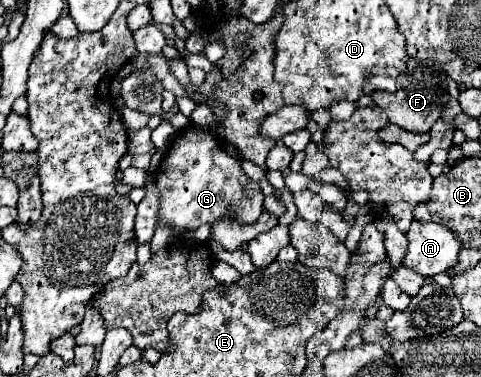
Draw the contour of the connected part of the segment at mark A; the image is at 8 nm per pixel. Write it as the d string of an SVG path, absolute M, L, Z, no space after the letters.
M413 221L407 239L409 251L403 265L425 277L449 271L459 263L461 243L453 231L439 223Z

